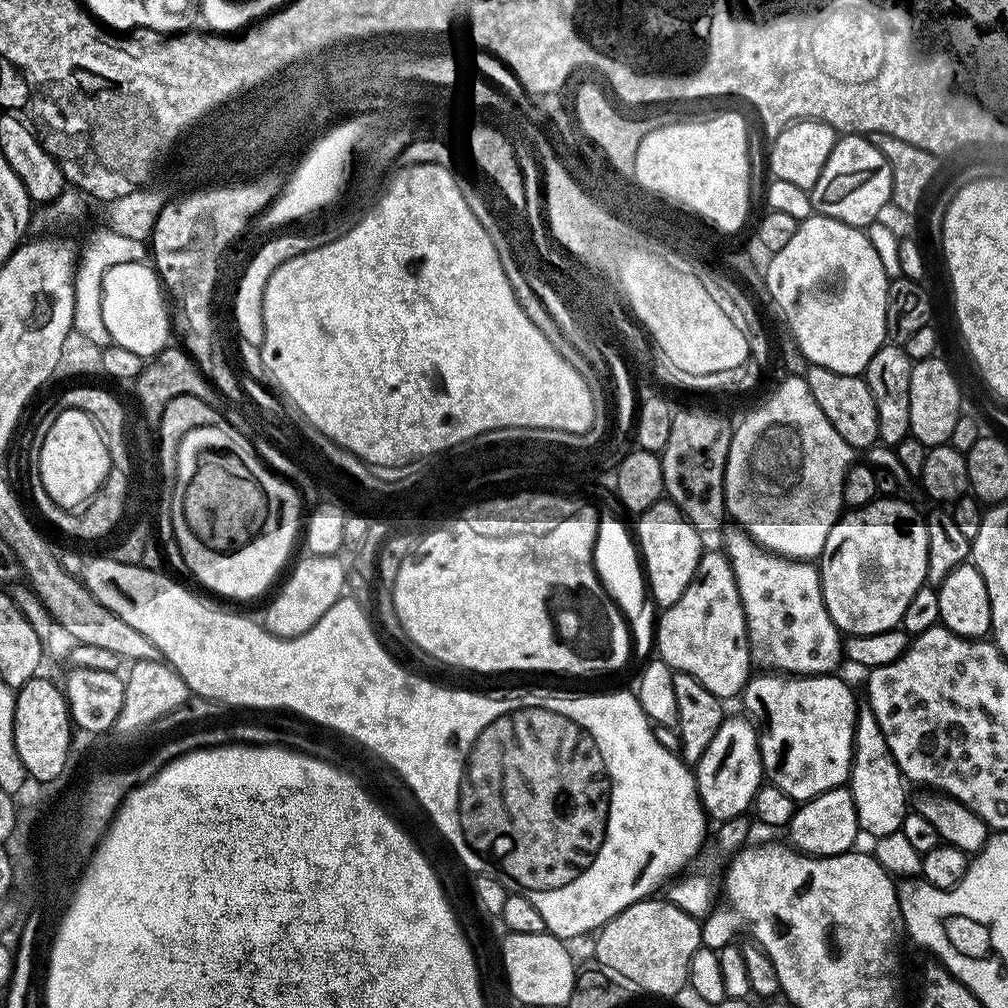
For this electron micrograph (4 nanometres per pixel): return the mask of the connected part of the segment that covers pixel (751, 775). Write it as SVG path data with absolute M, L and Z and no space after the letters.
M729 715L724 719L722 726L718 726L718 734L714 734L714 739L710 741L710 746L706 746L706 754L702 754L694 764L700 804L705 813L716 822L745 815L751 809L752 799L758 794L761 784L766 780L756 725L747 715L739 715Z

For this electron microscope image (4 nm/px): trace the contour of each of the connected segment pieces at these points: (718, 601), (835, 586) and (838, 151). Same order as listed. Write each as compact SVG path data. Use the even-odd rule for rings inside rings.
M705 551L698 562L694 578L690 578L690 586L682 590L682 598L678 598L678 602L674 602L659 614L660 621L656 624L659 659L665 660L673 672L685 672L690 674L690 678L702 682L702 686L706 686L706 690L710 690L710 694L714 694L722 702L728 702L731 696L739 697L743 693L753 675L754 665L750 654L746 614L742 610L742 598L738 594L738 582L723 551Z
M877 498L865 508L845 511L826 538L826 546L818 558L822 594L830 618L848 636L866 636L895 629L903 621L910 598L925 587L928 578L928 543L925 517L919 516L901 498Z
M844 134L839 137L830 150L830 158L826 158L826 166L822 166L822 174L818 174L818 182L810 190L812 207L819 215L829 216L851 228L863 229L869 224L881 219L880 211L889 207L892 198L892 171L890 162L882 158L882 150L872 144L871 139L864 134Z

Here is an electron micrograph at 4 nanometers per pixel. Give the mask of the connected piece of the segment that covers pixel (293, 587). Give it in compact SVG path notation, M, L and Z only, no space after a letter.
M305 555L305 560L296 564L292 573L287 573L288 581L279 585L280 593L268 604L262 623L268 631L280 637L281 640L294 638L298 634L306 634L334 602L338 602L346 592L346 567L336 556Z

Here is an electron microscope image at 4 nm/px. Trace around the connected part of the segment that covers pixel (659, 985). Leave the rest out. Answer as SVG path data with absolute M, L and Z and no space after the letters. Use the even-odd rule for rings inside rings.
M649 898L634 902L626 910L622 910L603 928L595 933L596 960L601 969L627 982L633 989L641 988L652 996L668 996L675 998L678 990L688 987L688 971L690 958L702 947L702 924L697 917L686 914L678 906L674 906L667 898Z

